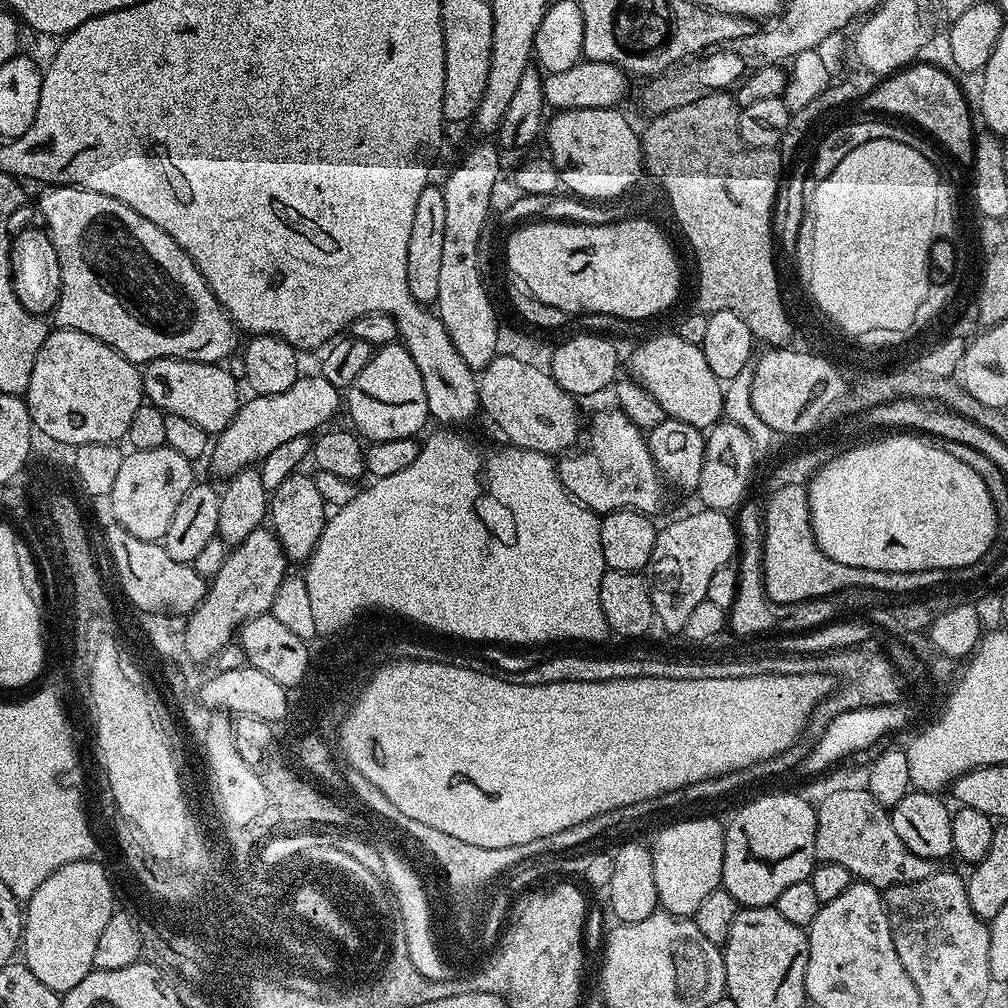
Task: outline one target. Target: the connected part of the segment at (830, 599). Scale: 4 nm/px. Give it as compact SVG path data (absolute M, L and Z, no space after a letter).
M745 499L734 516L738 541L738 559L734 564L738 574L738 594L734 594L734 606L726 612L730 632L732 628L734 635L748 636L744 638L760 638L766 634L763 632L806 633L849 614L860 614L862 610L864 612L881 606L881 593L871 590L845 590L834 596L819 596L797 604L779 604L771 600L764 589L764 510L761 501L752 499Z

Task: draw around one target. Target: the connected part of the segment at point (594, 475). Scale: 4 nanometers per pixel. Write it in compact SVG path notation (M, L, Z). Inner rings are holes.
M618 407L611 408L609 412L600 412L593 418L592 445L581 447L559 461L562 486L578 503L597 514L617 512L623 508L656 514L664 500L665 485L648 449L645 433Z

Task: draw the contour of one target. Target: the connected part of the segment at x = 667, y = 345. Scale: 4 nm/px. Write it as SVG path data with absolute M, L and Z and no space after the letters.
M678 334L672 336L652 336L645 344L640 344L632 352L631 379L640 384L662 406L665 417L681 420L701 430L710 430L724 415L724 391L722 382L706 363L701 345L686 342Z

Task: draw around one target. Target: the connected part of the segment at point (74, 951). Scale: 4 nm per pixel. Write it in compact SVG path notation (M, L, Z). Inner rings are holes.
M99 859L75 860L50 874L26 902L22 960L28 969L58 994L78 986L88 972L93 971L94 950L102 929L110 922L112 905L112 880L98 862Z

